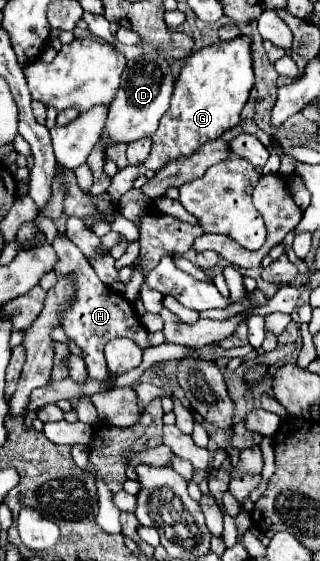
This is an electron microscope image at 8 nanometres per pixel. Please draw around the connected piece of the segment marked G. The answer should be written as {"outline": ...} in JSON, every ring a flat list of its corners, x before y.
{"outline":[[247,36,219,42,187,56,175,82,171,106,161,118,159,130,151,136,151,154,139,166,127,166,111,178,111,186,107,190,111,200,117,204,139,174,145,174,147,170,159,170,169,160,191,156,205,142,219,138,229,128,235,128,239,124,239,116,249,98,253,82,255,76,251,66,251,40]]}

